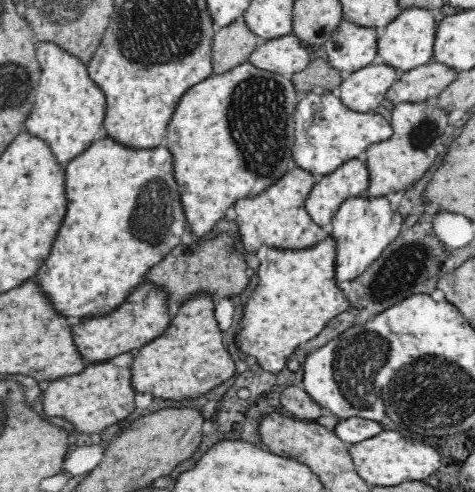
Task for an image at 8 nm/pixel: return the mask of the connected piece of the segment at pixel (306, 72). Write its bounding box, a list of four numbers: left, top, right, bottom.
[290,59,343,96]

